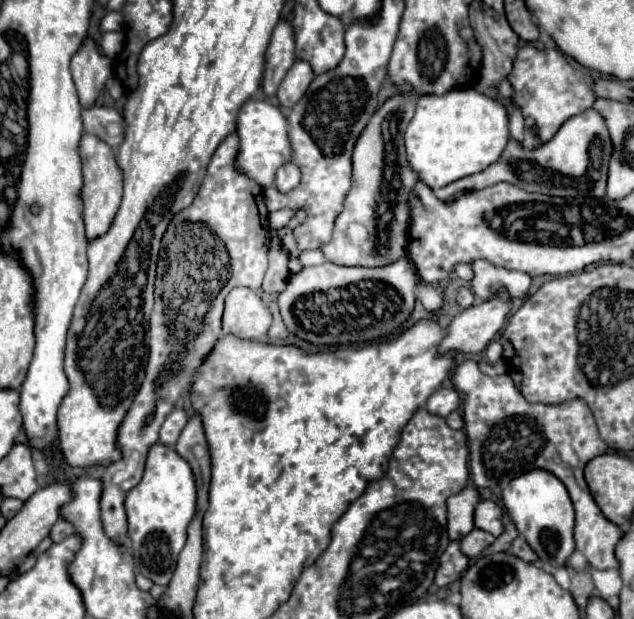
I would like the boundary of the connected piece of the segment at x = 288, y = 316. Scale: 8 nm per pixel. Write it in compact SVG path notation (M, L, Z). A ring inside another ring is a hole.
M402 257L384 267L344 267L330 261L304 267L278 295L290 333L316 345L362 345L388 337L414 309L416 269Z

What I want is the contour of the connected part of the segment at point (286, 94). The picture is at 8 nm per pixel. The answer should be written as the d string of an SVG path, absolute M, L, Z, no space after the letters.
M296 61L290 69L290 73L286 73L282 85L278 87L278 103L282 107L288 107L292 109L306 93L308 85L312 83L314 79L314 73L312 73L312 67L306 63L306 61Z

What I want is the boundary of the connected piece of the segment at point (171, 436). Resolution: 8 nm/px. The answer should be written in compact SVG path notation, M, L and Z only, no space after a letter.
M174 409L174 411L166 417L166 421L164 421L162 429L160 429L160 443L164 443L164 445L174 445L174 443L178 441L180 431L182 431L184 425L186 425L186 421L188 421L186 409Z

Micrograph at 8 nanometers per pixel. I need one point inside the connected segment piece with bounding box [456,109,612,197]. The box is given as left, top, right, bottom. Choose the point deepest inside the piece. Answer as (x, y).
(564, 167)

